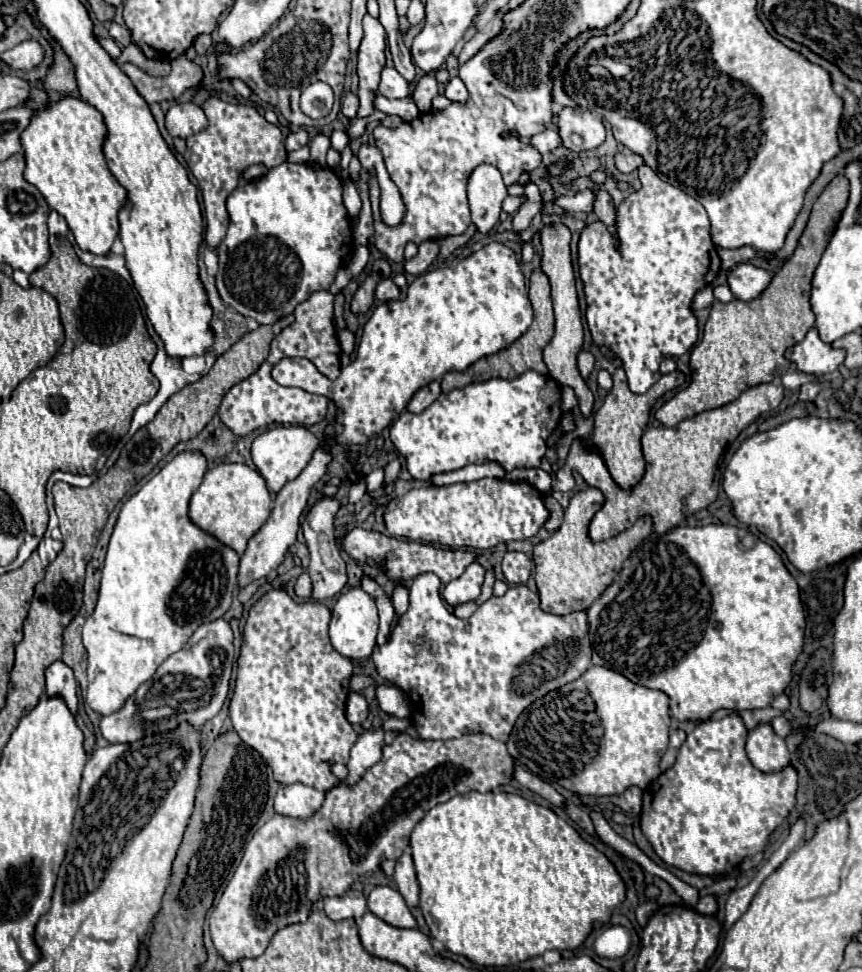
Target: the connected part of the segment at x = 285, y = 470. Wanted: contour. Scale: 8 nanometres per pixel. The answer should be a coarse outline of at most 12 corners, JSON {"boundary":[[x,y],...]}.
{"boundary":[[304,426],[266,430],[250,454],[272,492],[310,462],[318,438]]}

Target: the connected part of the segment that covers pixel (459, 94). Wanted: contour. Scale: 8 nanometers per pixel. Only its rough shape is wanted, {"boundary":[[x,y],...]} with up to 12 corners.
{"boundary":[[458,76],[446,84],[446,98],[466,102],[468,90]]}

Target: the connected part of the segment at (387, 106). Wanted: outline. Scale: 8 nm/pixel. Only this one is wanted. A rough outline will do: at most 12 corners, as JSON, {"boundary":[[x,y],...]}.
{"boundary":[[374,92],[374,108],[396,114],[406,122],[418,116],[412,96],[404,100],[384,98]]}

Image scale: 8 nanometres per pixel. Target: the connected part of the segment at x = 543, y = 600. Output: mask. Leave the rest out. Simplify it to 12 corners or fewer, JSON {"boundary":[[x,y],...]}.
{"boundary":[[598,488],[570,498],[564,524],[534,546],[540,606],[588,610],[652,532],[640,518],[588,536]]}

